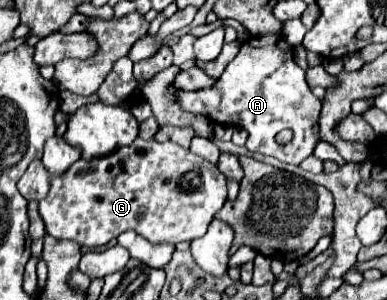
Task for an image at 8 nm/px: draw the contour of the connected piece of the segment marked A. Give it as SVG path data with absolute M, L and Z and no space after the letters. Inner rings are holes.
M268 33L242 43L240 53L210 89L188 93L176 91L174 87L168 89L178 97L182 109L194 115L204 115L212 123L244 127L248 131L246 149L252 153L262 153L276 157L282 163L300 165L312 155L316 143L320 141L314 133L314 125L320 119L322 101L314 97L306 85L305 70L294 63L292 47L286 43L282 33ZM282 129L290 129L294 133L288 145L278 145L274 141L274 135Z

